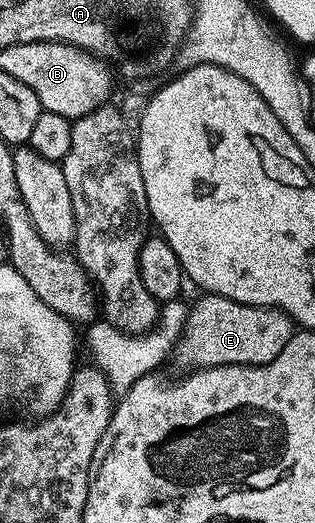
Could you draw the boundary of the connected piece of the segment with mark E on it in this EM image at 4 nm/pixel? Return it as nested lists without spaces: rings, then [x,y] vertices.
[[[201,295],[197,306],[186,318],[186,324],[179,343],[179,349],[185,352],[185,357],[197,367],[211,365],[266,365],[287,347],[287,343],[295,332],[295,322],[292,317],[281,309],[269,309],[265,305],[244,305],[235,303],[235,299]]]

